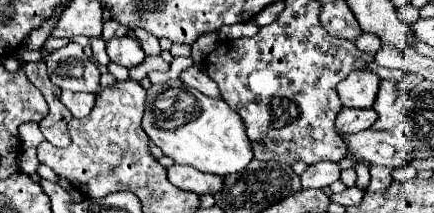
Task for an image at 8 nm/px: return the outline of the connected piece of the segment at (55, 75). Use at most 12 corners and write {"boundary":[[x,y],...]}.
{"boundary":[[76,43],[46,55],[54,85],[98,93],[100,71]]}

